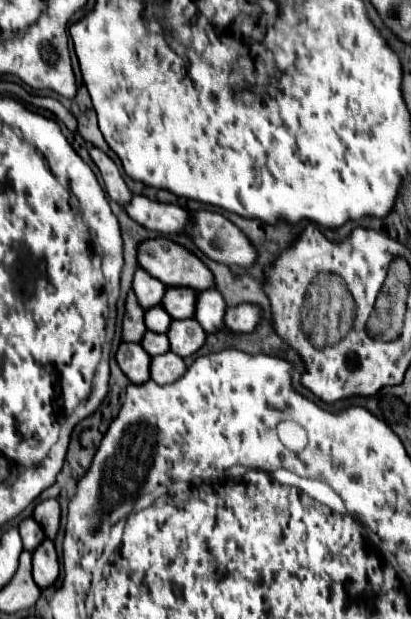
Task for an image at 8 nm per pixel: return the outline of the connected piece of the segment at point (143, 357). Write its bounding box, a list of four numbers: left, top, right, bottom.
[118,343,152,383]

